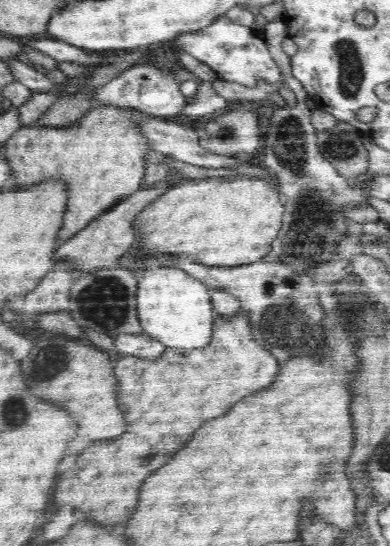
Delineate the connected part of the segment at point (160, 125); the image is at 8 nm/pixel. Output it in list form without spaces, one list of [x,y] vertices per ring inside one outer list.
[[[146,116],[139,125],[149,145],[157,152],[172,156],[184,163],[200,167],[230,168],[234,165],[260,164],[256,160],[241,161],[237,156],[224,156],[204,149],[199,144],[197,132],[165,117]]]

